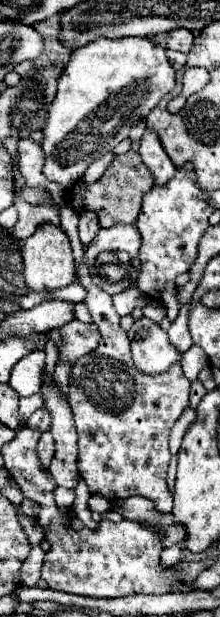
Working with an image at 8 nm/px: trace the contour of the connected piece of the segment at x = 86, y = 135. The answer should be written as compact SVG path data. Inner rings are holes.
M130 36L130 38L96 38L94 42L76 48L58 80L56 98L48 110L48 120L44 132L42 148L46 152L44 176L52 182L58 182L64 188L76 184L76 178L100 156L112 152L122 140L128 138L130 128L144 120L154 106L174 88L174 68L166 56L166 48L158 40L148 36Z

